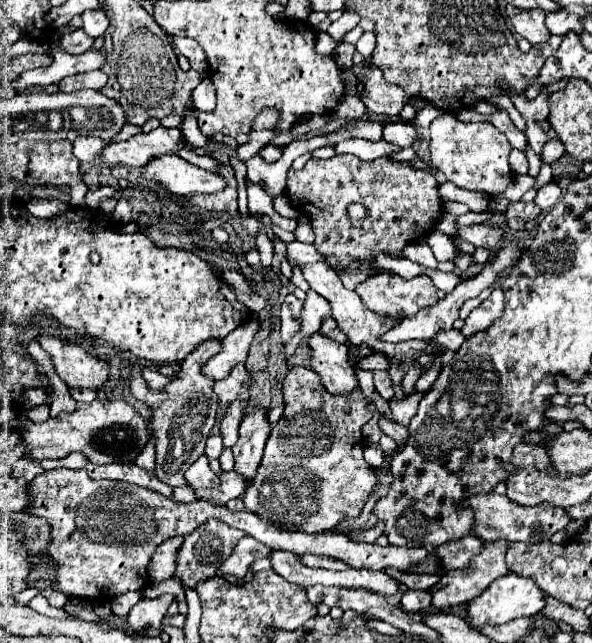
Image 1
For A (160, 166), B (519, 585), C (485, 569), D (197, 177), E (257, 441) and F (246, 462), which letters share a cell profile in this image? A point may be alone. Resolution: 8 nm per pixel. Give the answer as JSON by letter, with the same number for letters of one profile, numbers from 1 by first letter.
{"A":1,"B":2,"C":3,"D":1,"E":4,"F":4}

